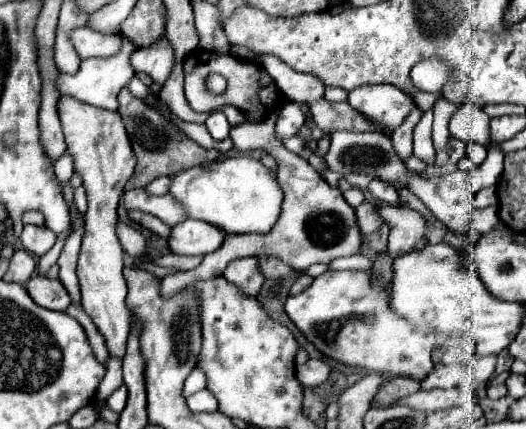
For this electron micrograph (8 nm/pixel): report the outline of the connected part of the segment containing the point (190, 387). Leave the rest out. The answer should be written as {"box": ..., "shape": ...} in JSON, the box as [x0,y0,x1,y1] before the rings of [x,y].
{"box":[183,369,205,397],"shape":[[[193,369],[191,375],[185,379],[185,387],[183,387],[183,397],[189,397],[197,391],[205,389],[205,375],[201,375],[201,371]]]}

